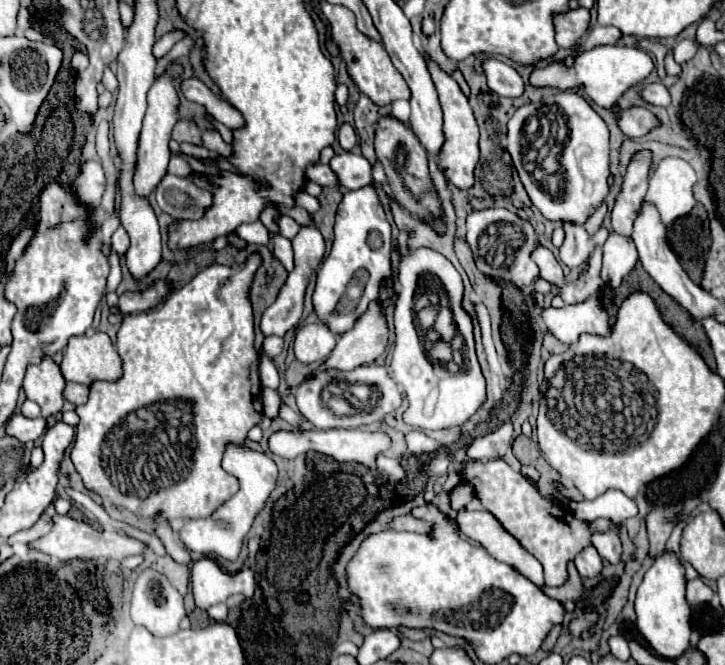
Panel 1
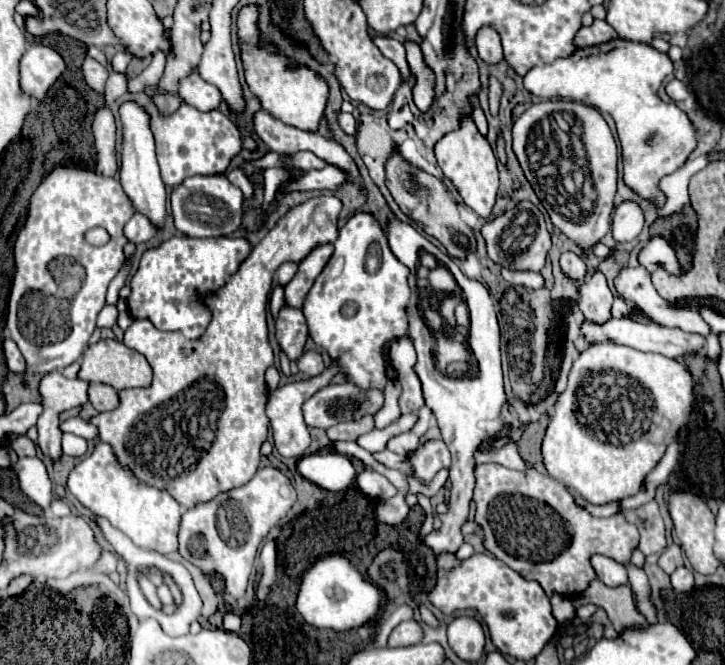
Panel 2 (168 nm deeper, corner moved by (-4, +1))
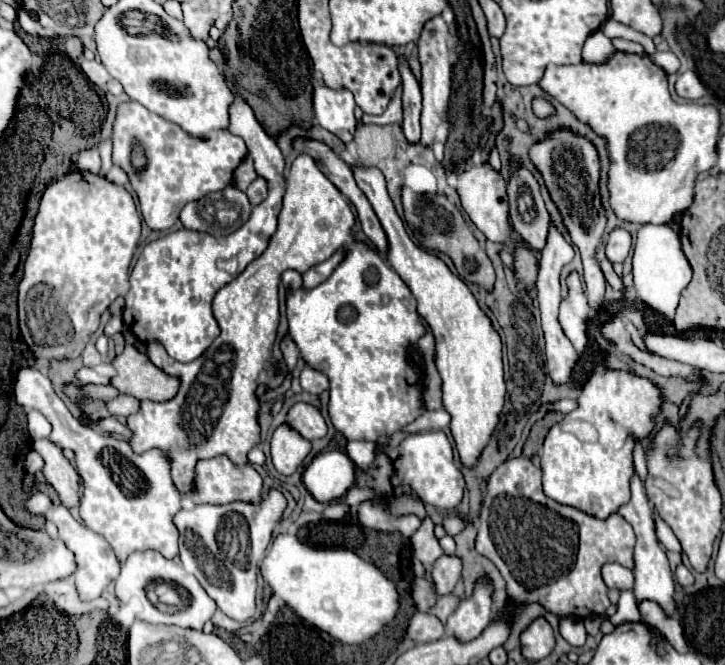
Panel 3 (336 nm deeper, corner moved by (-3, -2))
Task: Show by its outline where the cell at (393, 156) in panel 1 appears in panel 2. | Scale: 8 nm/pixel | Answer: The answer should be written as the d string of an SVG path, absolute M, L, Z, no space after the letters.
M394 151L386 161L386 187L392 193L398 207L402 209L402 213L406 213L424 233L436 237L446 247L450 257L464 257L470 249L476 249L474 233L460 219L458 205L454 199L450 199L442 181L402 159L398 151Z

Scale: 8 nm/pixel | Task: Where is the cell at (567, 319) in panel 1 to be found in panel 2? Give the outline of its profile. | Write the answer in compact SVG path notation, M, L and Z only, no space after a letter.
M610 317L608 321L604 323L594 323L594 321L584 321L582 327L580 327L580 333L584 335L584 339L588 343L602 343L602 341L610 341L610 343L620 343L620 345L628 345L628 347L634 347L638 351L652 351L652 353L660 353L660 355L666 355L666 357L684 357L688 353L702 353L704 351L704 337L700 335L694 335L694 333L684 333L680 329L670 329L670 327L664 327L664 325L658 325L658 323L638 323L638 321L632 321L628 317L622 317L622 319L616 319L616 317Z

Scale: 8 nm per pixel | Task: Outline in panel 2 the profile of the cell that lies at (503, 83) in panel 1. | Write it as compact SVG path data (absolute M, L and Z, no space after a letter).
M480 29L478 35L476 35L476 49L478 49L478 55L484 63L488 65L496 65L504 59L502 55L502 47L500 47L500 37L494 29Z

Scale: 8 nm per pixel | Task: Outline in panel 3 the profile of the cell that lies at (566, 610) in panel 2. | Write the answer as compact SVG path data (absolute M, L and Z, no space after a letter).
M563 618L559 624L559 632L561 636L571 644L571 646L583 646L587 632L583 626L583 620L571 620L571 618Z

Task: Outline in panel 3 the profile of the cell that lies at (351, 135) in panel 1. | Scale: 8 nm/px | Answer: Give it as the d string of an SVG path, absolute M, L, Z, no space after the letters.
M317 84L313 90L313 112L321 128L329 130L343 142L351 142L357 120L353 116L355 100L347 88L329 88Z

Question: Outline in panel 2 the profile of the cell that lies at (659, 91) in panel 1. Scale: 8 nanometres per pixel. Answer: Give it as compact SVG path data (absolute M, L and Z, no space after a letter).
M672 79L668 85L666 85L666 93L668 93L668 97L672 99L672 101L684 101L686 97L688 97L688 91L686 91L686 87L678 81L678 79Z

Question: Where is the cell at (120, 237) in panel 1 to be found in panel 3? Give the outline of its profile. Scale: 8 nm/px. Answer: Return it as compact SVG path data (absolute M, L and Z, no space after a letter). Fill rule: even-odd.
M123 102L117 106L117 116L113 122L113 164L125 170L129 182L139 198L139 208L153 230L167 230L179 220L179 212L187 202L199 200L205 194L219 192L233 180L233 170L247 156L247 146L243 138L227 132L215 132L209 140L191 140L175 124L167 124L161 116L147 112L141 104ZM135 144L143 144L147 152L147 168L137 174L131 164L131 150Z

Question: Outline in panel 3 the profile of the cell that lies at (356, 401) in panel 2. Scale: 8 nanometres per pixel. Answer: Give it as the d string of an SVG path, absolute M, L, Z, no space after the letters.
M297 402L291 406L291 410L287 412L287 424L309 442L323 438L327 432L327 424L321 412L305 402Z

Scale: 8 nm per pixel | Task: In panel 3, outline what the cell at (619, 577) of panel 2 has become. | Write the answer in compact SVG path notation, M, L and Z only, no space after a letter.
M617 562L603 566L603 580L605 580L607 588L617 588L617 590L633 588L633 572Z

